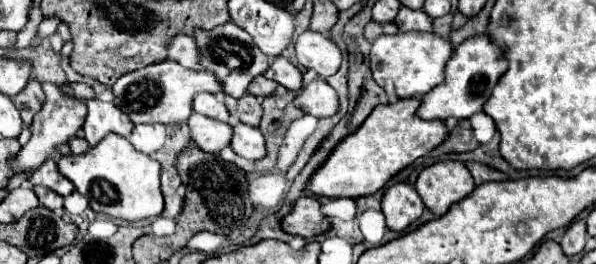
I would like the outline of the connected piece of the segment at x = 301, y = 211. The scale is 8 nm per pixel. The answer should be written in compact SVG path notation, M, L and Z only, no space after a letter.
M312 196L298 198L292 212L282 222L284 232L288 234L300 234L304 238L312 238L318 234L324 234L330 230L328 218L320 212L320 202Z

